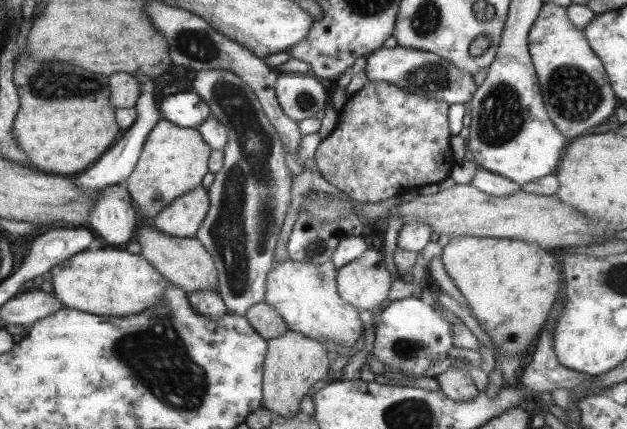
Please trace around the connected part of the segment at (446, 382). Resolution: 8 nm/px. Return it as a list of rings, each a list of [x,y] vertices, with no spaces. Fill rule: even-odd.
[[[459,360],[453,368],[442,372],[440,376],[435,376],[434,378],[438,381],[439,389],[446,396],[453,397],[454,400],[472,400],[480,394],[468,374],[466,363],[462,360]]]

